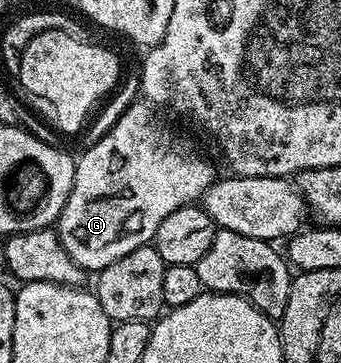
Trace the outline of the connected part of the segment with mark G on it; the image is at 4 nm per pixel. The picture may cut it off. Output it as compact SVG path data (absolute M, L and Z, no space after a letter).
M138 100L118 116L117 123L82 158L76 159L73 187L57 217L55 229L67 256L86 272L100 272L107 264L115 264L119 256L150 245L159 224L167 220L171 212L200 199L215 181L212 164L191 143L176 138L163 123L157 122L153 113L155 110L150 103Z

